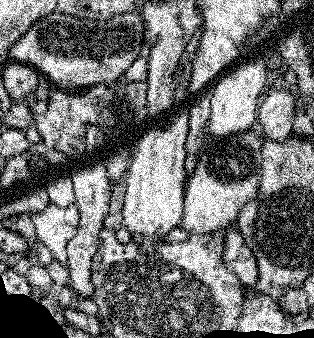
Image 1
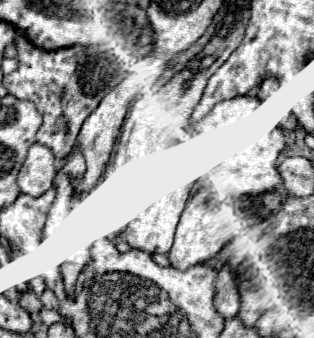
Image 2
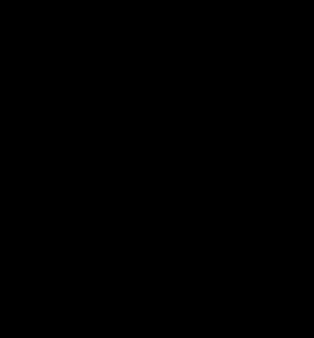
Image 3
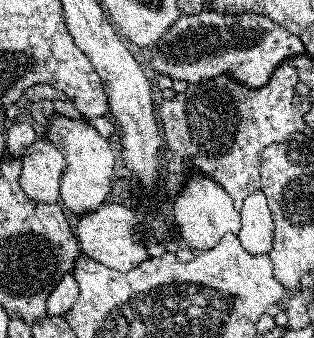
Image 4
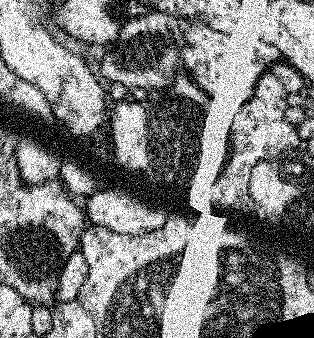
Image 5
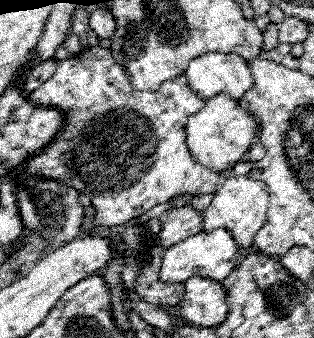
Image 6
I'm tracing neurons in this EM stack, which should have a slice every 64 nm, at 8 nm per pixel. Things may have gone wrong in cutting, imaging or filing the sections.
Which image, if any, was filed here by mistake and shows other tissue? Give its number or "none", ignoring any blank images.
none

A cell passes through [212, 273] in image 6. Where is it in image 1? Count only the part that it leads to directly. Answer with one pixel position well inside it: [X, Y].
[239, 84]

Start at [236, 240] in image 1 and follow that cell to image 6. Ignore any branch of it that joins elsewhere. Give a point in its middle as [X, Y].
[302, 260]

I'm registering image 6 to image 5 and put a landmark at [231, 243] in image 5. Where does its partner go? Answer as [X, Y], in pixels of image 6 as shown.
[275, 140]

